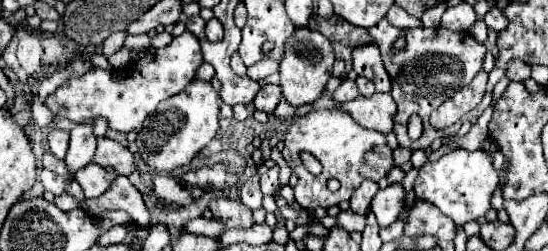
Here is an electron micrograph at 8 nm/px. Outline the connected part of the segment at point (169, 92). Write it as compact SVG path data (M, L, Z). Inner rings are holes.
M185 30L181 36L165 48L149 48L149 52L137 60L137 66L123 70L121 80L113 76L113 70L91 68L79 78L65 80L55 92L45 100L47 108L55 116L69 118L79 124L91 124L97 118L105 118L111 130L131 132L141 130L145 118L157 108L161 100L167 100L185 90L185 86L195 78L195 70L201 66L203 54L195 34Z

